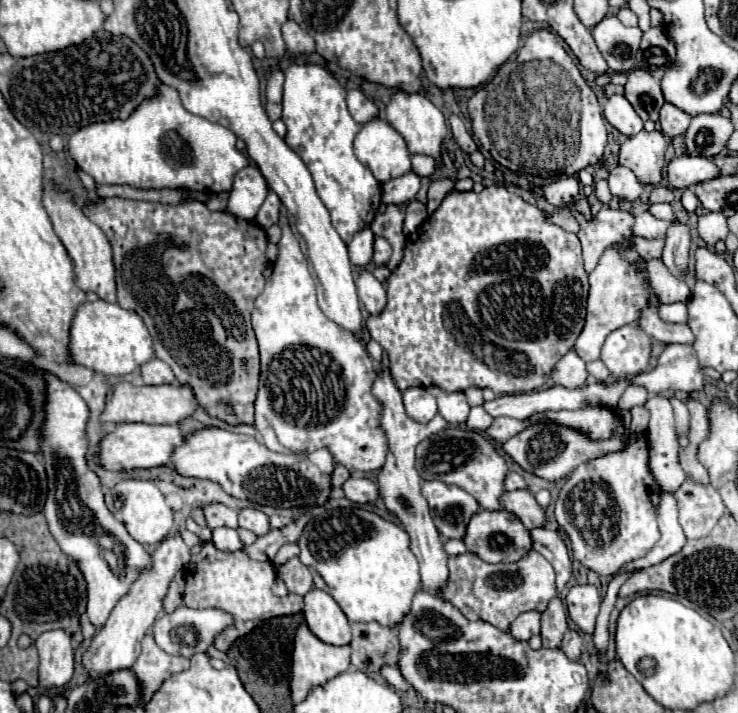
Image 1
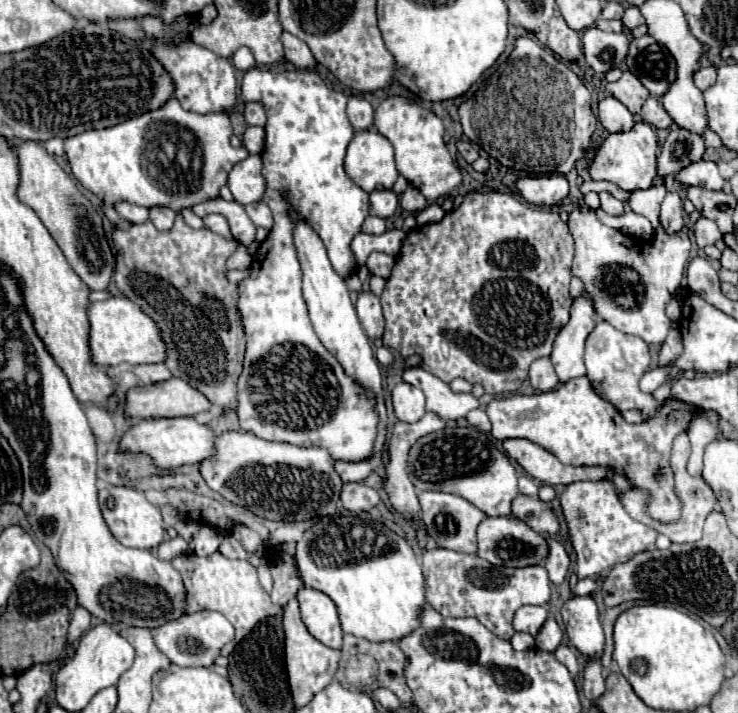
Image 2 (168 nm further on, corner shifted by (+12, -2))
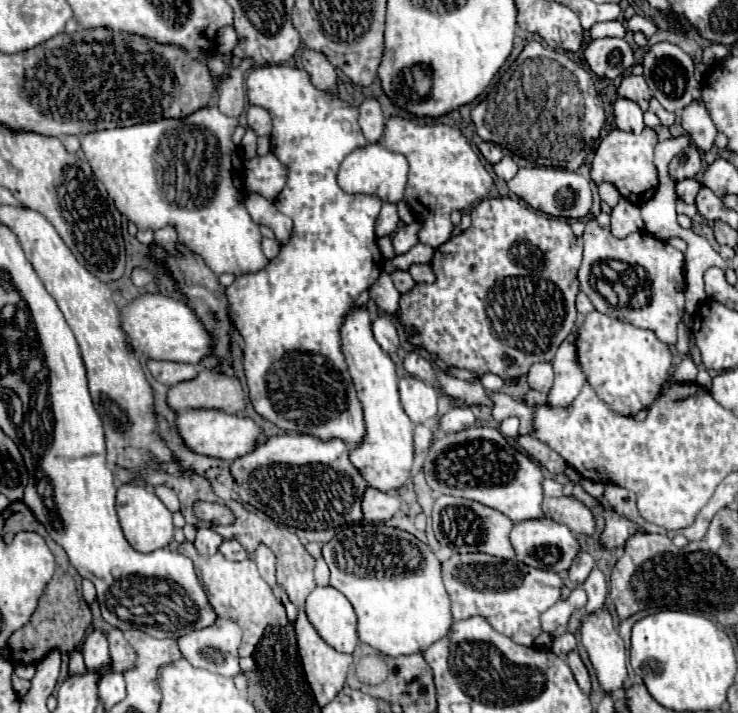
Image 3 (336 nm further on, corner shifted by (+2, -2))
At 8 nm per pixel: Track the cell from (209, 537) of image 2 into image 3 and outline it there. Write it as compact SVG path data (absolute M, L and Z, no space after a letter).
M200 527L198 529L198 535L196 535L196 541L194 541L194 547L200 555L214 555L218 551L218 547L222 545L222 537L210 529L210 527Z

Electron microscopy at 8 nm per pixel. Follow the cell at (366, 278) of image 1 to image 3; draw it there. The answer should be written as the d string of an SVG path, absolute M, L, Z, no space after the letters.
M380 315L372 321L372 331L374 337L378 341L378 345L386 351L386 353L394 353L400 347L400 339L398 339L398 329L394 325L394 319L390 315Z

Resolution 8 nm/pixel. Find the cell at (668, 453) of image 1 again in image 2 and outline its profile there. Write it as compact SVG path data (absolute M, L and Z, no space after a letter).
M600 321L592 329L592 333L586 339L586 351L584 351L584 365L588 369L586 377L590 383L602 391L602 397L610 401L618 411L628 411L628 409L638 409L642 411L644 419L652 417L662 403L658 403L652 395L646 395L640 391L638 381L640 377L648 371L650 367L650 349L648 345L634 335L622 333L614 329L610 323Z

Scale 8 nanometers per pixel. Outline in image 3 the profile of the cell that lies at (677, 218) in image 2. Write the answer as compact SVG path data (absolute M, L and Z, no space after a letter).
M684 179L676 183L676 195L684 203L694 203L698 189L700 189L700 183L696 179Z

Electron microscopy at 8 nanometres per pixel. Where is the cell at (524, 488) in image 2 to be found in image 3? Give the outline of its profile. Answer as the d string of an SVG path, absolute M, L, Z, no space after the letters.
M544 479L542 489L544 489L546 497L560 497L562 495L562 485L556 483L554 479Z

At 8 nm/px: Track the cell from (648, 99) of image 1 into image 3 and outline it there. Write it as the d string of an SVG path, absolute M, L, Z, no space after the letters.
M628 75L628 77L622 79L622 83L618 87L618 95L624 97L624 99L630 99L634 103L638 103L642 111L648 109L648 103L652 99L650 89L646 85L646 79L644 77L634 77L634 75Z

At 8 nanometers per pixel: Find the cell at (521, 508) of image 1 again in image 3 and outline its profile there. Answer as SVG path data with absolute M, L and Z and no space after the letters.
M544 497L542 511L546 519L552 519L560 525L566 525L572 533L592 535L594 533L594 517L592 511L586 509L574 497Z

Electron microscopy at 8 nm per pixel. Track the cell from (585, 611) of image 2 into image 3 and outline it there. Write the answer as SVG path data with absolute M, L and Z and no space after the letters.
M608 609L588 613L582 619L582 645L588 651L598 681L606 693L624 687L626 673L626 651L624 643L614 627Z

